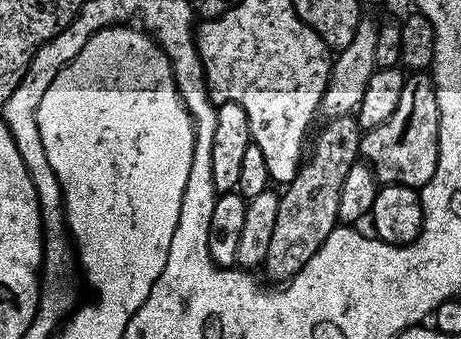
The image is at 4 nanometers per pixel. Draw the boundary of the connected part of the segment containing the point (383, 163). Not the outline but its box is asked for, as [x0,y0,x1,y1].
[360,73,439,189]

